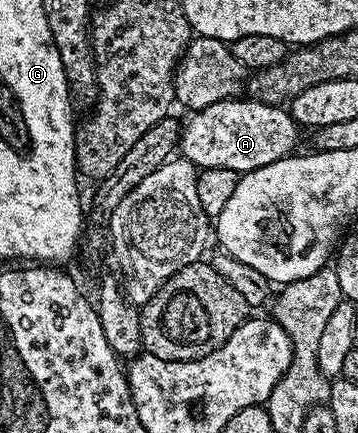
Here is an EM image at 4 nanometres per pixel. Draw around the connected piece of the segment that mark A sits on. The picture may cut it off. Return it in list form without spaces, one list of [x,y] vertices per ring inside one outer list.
[[[237,96],[215,102],[210,104],[210,108],[195,111],[189,118],[192,119],[188,123],[185,121],[180,131],[178,150],[186,161],[200,170],[230,168],[238,175],[248,174],[266,164],[274,164],[279,158],[289,157],[297,149],[296,141],[302,134],[301,127],[296,125],[291,113],[283,105],[271,106],[269,102],[257,102],[248,96]]]

